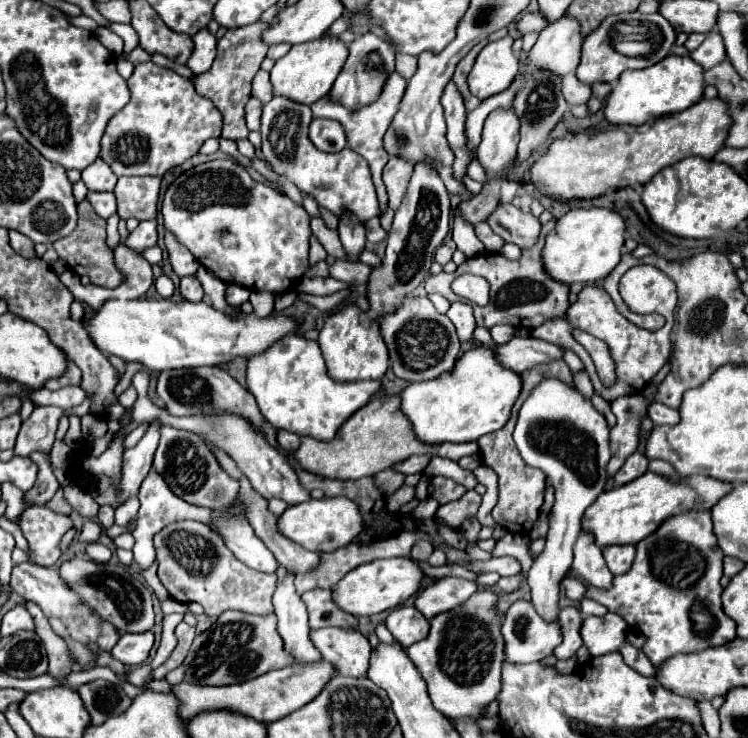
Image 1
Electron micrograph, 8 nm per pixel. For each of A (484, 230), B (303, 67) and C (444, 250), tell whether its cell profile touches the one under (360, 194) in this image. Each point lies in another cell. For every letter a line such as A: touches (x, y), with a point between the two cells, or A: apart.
A: apart
B: touches (292, 99)
C: apart

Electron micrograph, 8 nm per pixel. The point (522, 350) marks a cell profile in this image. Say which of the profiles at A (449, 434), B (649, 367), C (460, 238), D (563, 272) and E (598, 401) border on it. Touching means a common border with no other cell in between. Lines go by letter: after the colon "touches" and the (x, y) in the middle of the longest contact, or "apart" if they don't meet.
A: touches (499, 363)
B: touches (546, 340)
C: apart
D: apart
E: apart

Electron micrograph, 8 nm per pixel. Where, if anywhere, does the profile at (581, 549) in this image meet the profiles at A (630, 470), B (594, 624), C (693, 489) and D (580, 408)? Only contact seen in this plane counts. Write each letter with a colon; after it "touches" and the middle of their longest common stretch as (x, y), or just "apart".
A: apart
B: apart
C: touches (593, 539)
D: touches (572, 551)

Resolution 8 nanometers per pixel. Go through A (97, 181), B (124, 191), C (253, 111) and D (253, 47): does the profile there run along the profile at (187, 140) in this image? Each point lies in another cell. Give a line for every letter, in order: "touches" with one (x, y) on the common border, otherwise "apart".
A: touches (108, 165)
B: touches (139, 176)
C: apart
D: touches (213, 104)

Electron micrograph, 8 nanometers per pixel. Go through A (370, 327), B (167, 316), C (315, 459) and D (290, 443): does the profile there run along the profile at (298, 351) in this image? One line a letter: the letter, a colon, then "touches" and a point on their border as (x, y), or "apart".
A: touches (337, 379)
B: touches (271, 345)
C: touches (342, 422)
D: touches (290, 431)

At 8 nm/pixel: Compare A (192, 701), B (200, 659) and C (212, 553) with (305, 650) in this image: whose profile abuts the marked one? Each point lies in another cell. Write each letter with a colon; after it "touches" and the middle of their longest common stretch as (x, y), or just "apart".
A: touches (308, 663)
B: touches (282, 639)
C: touches (271, 598)

